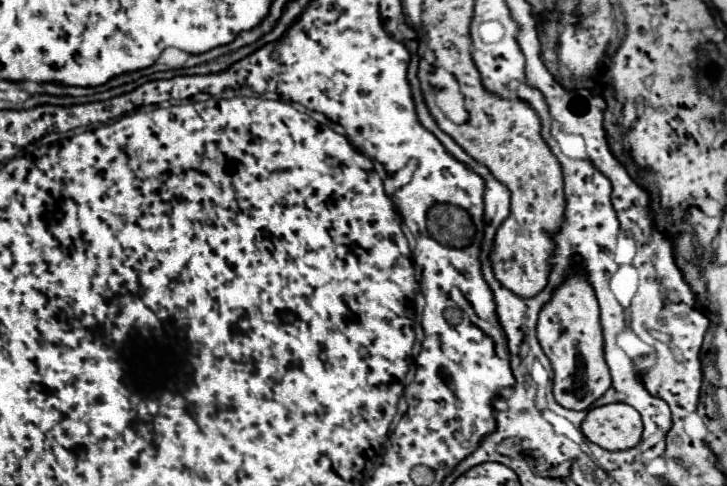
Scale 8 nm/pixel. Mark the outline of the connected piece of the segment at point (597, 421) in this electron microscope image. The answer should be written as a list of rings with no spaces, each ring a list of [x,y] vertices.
[[[593,407],[583,425],[583,435],[609,451],[631,449],[643,433],[641,415],[633,407]]]

